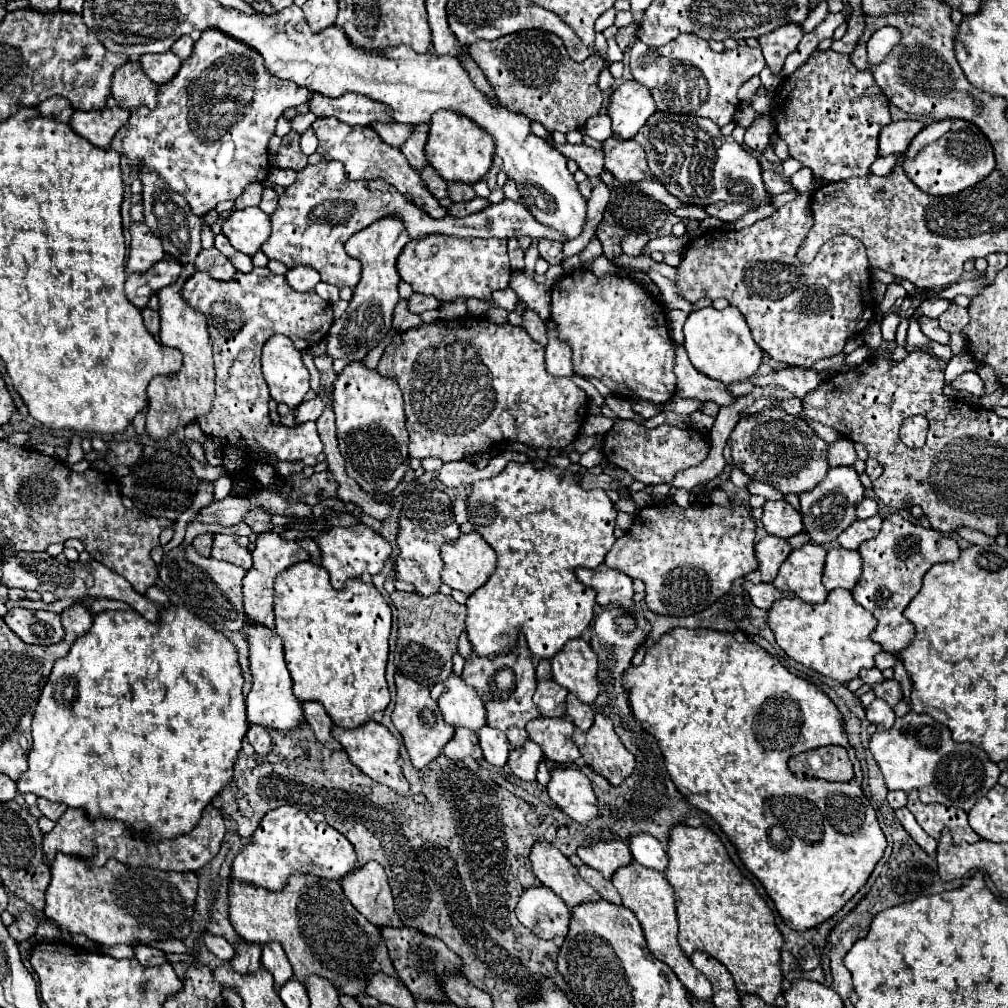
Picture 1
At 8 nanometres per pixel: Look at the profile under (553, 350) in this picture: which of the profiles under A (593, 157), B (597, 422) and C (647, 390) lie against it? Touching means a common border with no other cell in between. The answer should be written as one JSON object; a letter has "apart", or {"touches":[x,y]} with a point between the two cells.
{"A":"apart","B":"apart","C":{"touches":[565,343]}}

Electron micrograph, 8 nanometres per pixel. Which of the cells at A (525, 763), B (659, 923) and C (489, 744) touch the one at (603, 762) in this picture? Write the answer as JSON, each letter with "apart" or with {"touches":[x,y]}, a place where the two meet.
{"A":"apart","B":"apart","C":"apart"}

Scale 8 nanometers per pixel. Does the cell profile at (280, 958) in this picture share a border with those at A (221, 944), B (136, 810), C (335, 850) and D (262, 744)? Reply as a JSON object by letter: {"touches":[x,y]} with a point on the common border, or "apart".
{"A":"apart","B":"apart","C":"apart","D":"apart"}

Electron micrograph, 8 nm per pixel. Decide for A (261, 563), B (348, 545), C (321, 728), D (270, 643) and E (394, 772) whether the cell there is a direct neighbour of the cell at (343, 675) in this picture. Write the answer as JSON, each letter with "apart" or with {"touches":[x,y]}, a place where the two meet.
{"A":{"touches":[274,589]},"B":{"touches":[331,583]},"C":{"touches":[323,707]},"D":{"touches":[287,666]},"E":{"touches":[351,728]}}

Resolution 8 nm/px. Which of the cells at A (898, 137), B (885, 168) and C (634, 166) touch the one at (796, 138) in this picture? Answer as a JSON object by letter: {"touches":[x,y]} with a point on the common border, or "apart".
{"A":{"touches":[878,136]},"B":{"touches":[871,164]},"C":"apart"}

